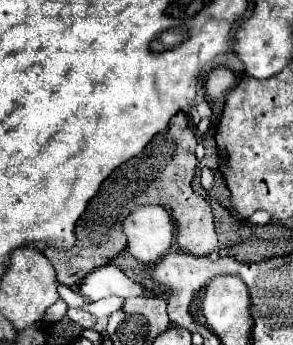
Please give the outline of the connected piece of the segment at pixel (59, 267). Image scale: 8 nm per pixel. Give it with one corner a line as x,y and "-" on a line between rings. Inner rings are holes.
178,112
176,116
172,116
168,128
158,136
154,136
140,156
134,156
122,166
118,166
104,180
98,194
90,200
86,212
80,216
76,224
76,238
78,238
76,246
72,250
54,250
54,248
44,250
44,256
56,270
58,282
76,288
82,282
82,278
90,274
90,270
96,270
98,266
106,266
116,254
120,254
126,248
124,230
122,230
124,214
130,214
138,206
160,204
170,210
174,206
174,216
184,218
182,228
190,224
188,246
180,246
180,248
194,256
208,256
218,246
218,238
214,232
214,218
210,204
202,196
194,194
190,186
198,166
198,160
194,156
196,144
198,144
196,136
188,126
188,116
184,112
-
90,226
92,226
92,238
90,238

